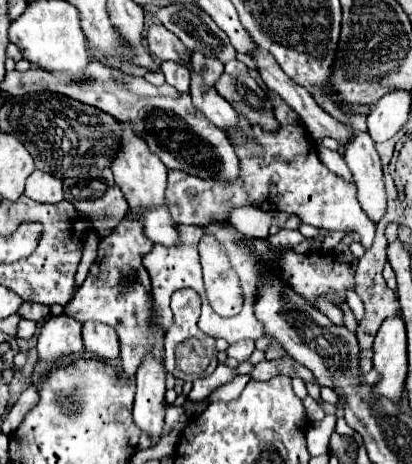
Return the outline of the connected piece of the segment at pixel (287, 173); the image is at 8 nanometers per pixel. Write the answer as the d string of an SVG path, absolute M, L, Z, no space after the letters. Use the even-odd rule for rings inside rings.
M270 93L274 105L274 117L280 123L280 129L270 133L258 125L252 125L244 115L238 115L238 129L230 131L228 137L234 145L234 151L240 159L240 177L234 181L218 179L198 179L186 171L168 169L168 187L166 187L166 207L176 225L196 225L206 227L214 219L230 219L230 211L236 207L256 207L262 211L282 211L300 217L302 223L308 223L326 231L354 229L360 235L360 243L368 249L374 239L376 225L366 219L362 207L358 207L354 183L342 181L334 175L318 157L318 147L308 139L304 121L278 93ZM240 139L250 139L262 147L262 153L246 149Z

